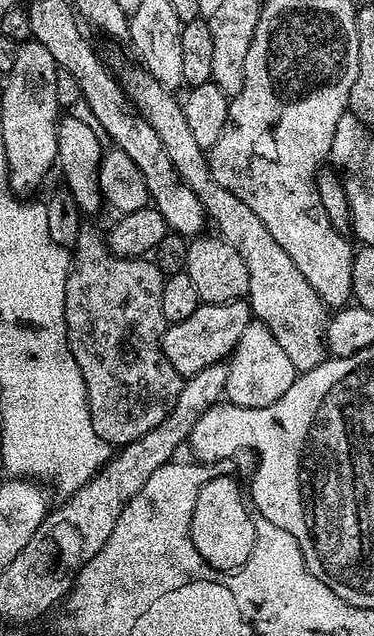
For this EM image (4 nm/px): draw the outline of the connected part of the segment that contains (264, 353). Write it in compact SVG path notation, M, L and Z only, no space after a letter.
M252 320L251 325L245 327L245 335L241 335L237 347L226 362L226 367L226 400L241 407L269 407L269 403L277 403L277 399L281 399L281 395L285 395L285 391L293 387L297 376L297 370L293 363L289 363L285 351L281 351L269 327L257 320Z

